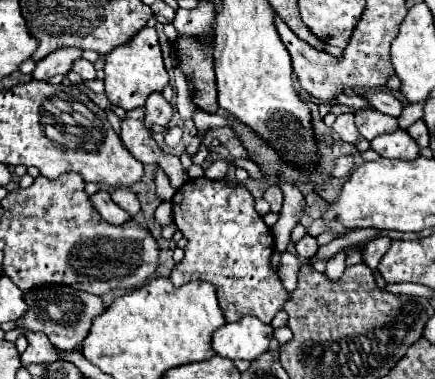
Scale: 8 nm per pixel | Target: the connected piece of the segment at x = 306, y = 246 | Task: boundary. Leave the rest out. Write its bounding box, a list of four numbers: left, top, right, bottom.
[295,236,319,260]

